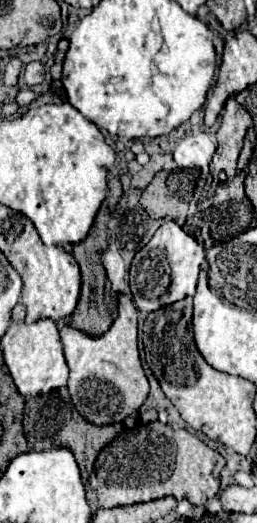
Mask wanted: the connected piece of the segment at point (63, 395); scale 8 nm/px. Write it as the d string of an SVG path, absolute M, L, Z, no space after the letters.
M67 388L53 390L49 394L41 394L35 398L25 400L25 418L23 418L23 428L25 428L25 438L29 442L31 450L43 452L51 448L69 448L79 464L81 470L81 480L89 488L89 474L93 472L93 462L101 448L109 444L119 432L123 432L123 424L111 424L111 426L91 426L71 404Z

